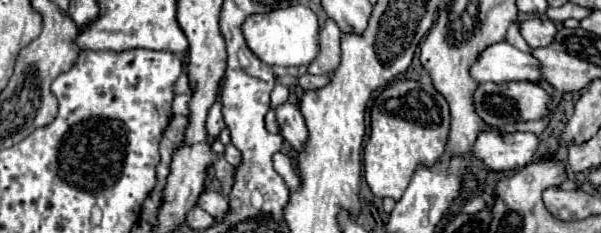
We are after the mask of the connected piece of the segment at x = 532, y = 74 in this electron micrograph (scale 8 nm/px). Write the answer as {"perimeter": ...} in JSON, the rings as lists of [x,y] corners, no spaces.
{"perimeter":[[[497,42],[487,46],[479,58],[471,64],[469,74],[475,82],[507,82],[507,80],[527,80],[543,82],[539,72],[539,62],[529,54],[521,52],[507,42]]]}

